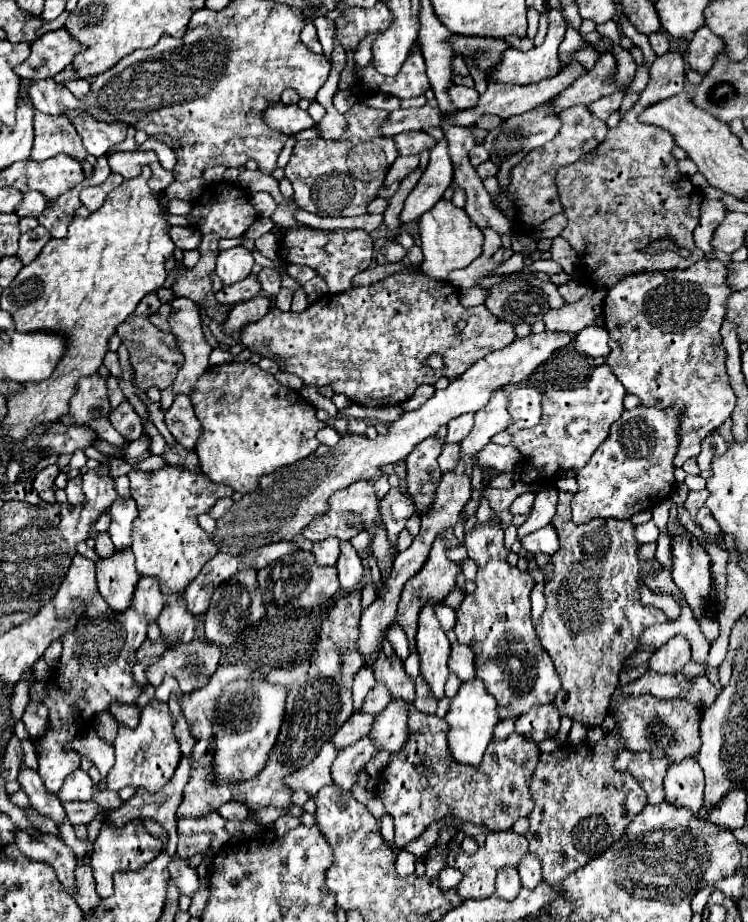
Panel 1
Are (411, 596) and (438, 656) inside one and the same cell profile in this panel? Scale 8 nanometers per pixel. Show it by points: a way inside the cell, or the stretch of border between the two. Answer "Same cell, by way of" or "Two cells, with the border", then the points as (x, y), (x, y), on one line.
Two cells, with the border (417, 652), (416, 634), (417, 621), (419, 618), (420, 610), (424, 607), (424, 604), (427, 604), (429, 601), (435, 601), (435, 603), (437, 603)

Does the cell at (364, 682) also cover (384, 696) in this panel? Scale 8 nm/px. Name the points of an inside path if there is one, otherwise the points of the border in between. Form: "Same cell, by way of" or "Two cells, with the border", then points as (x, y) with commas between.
Two cells, with the border (361, 711), (364, 705), (364, 700), (368, 695), (368, 692), (372, 691), (372, 688), (374, 688), (377, 682)

